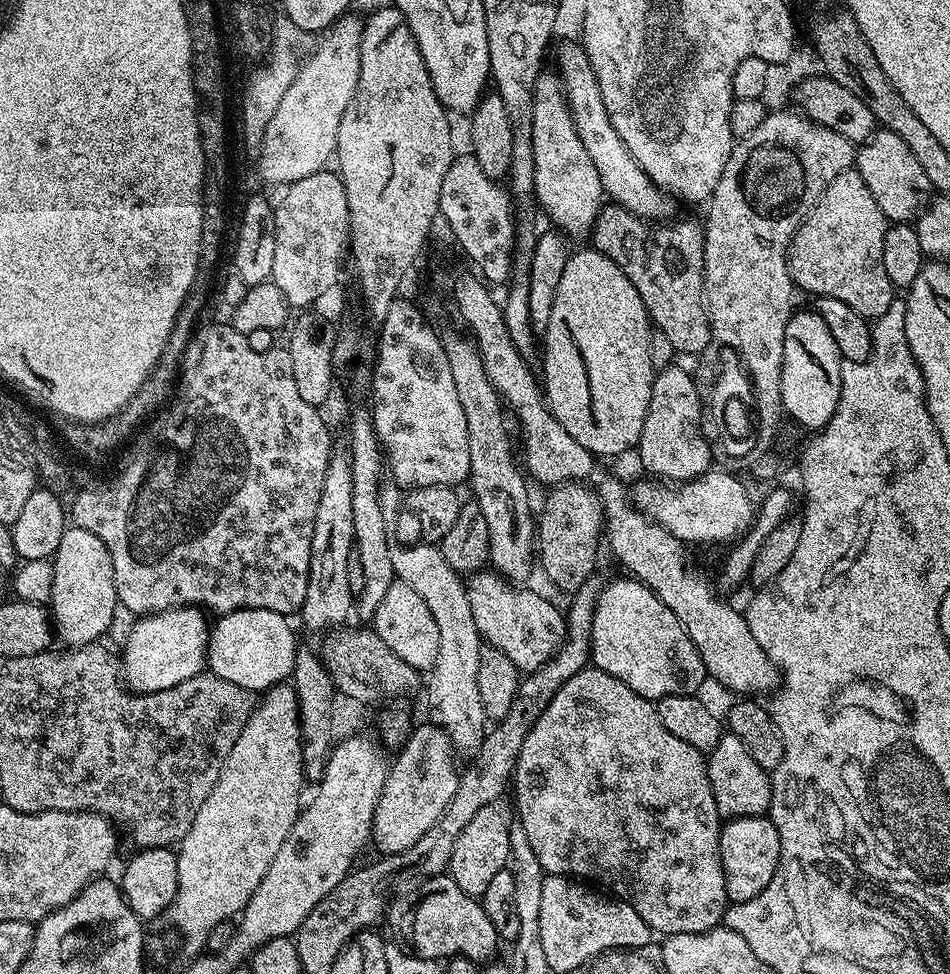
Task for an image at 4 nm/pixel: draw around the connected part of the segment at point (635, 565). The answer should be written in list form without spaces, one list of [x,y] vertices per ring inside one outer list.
[[[612,476],[606,477],[601,482],[600,488],[598,487],[598,495],[600,503],[603,505],[606,521],[607,547],[608,544],[612,547],[617,562],[628,571],[625,573],[631,574],[641,584],[646,585],[672,611],[674,618],[678,618],[678,622],[682,622],[690,642],[694,642],[694,646],[702,658],[705,673],[711,679],[713,676],[722,687],[729,688],[732,692],[740,692],[736,694],[744,698],[759,697],[759,692],[769,691],[768,693],[771,693],[781,683],[780,669],[774,666],[774,662],[762,650],[762,646],[758,646],[758,638],[754,638],[754,634],[750,634],[748,619],[744,617],[743,611],[739,607],[731,608],[724,601],[727,599],[718,594],[713,581],[712,584],[708,581],[707,574],[696,569],[695,562],[688,557],[688,552],[684,549],[687,548],[685,541],[679,540],[668,528],[663,528],[661,524],[653,522],[639,508],[633,506],[630,503],[629,489],[626,484],[624,488],[622,481],[615,480]]]

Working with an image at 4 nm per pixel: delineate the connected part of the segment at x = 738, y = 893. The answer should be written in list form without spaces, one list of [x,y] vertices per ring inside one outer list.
[[[767,815],[729,819],[720,829],[720,861],[731,903],[745,904],[761,894],[780,865],[780,839],[771,819]]]

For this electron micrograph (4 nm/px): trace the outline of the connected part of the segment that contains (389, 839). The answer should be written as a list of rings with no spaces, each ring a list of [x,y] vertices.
[[[427,722],[413,727],[408,741],[395,753],[391,761],[388,777],[382,786],[378,806],[372,819],[371,843],[381,848],[381,853],[395,854],[414,846],[434,822],[450,806],[450,798],[460,785],[461,773],[456,772],[456,760],[452,739],[443,728]]]

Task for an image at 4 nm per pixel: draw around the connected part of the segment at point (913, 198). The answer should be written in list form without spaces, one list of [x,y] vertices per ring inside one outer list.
[[[887,130],[875,131],[856,148],[854,168],[862,182],[866,182],[870,194],[874,194],[874,202],[878,202],[885,220],[889,222],[908,222],[919,217],[934,192],[930,178],[926,178],[926,170],[922,170],[918,158],[910,154],[910,146],[906,146],[898,134]]]

